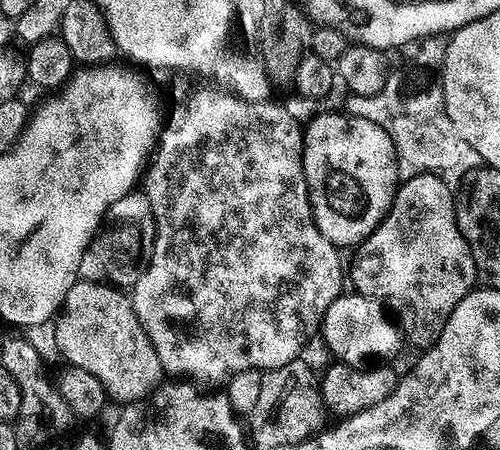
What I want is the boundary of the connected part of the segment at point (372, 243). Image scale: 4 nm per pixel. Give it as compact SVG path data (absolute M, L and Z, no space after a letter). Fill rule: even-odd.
M419 173L415 177L406 178L396 188L395 198L391 204L391 210L383 217L383 222L378 225L369 236L359 242L354 250L355 262L349 265L349 281L353 284L354 292L373 298L379 301L393 314L394 320L397 322L406 344L412 345L415 351L426 351L427 348L435 344L435 340L441 335L441 331L445 327L445 323L449 319L449 315L453 315L453 307L457 307L457 303L461 303L461 299L465 299L465 295L476 288L477 278L475 275L475 264L473 263L473 255L469 251L469 243L465 243L465 235L461 235L461 231L457 227L457 215L455 214L455 198L452 186L446 185L440 177L433 173Z

